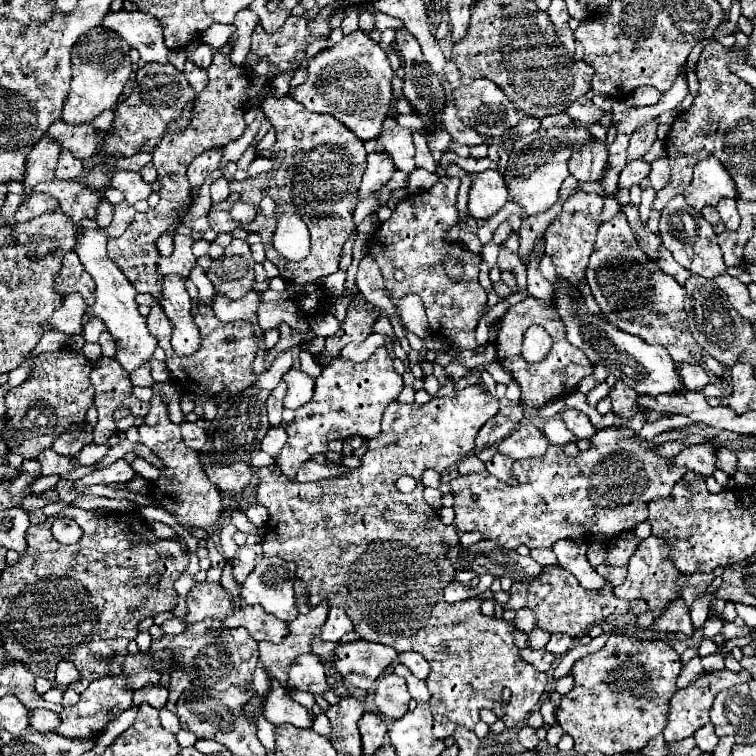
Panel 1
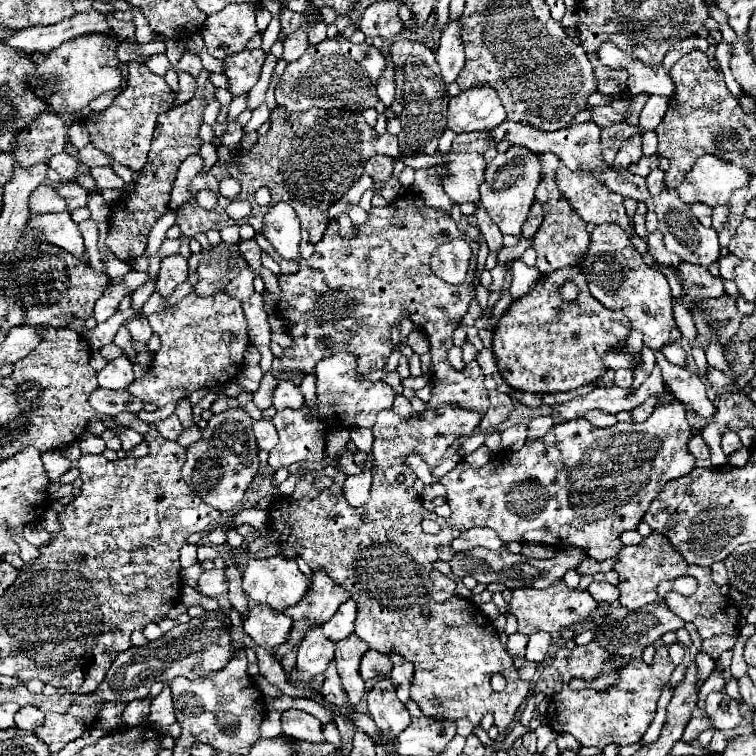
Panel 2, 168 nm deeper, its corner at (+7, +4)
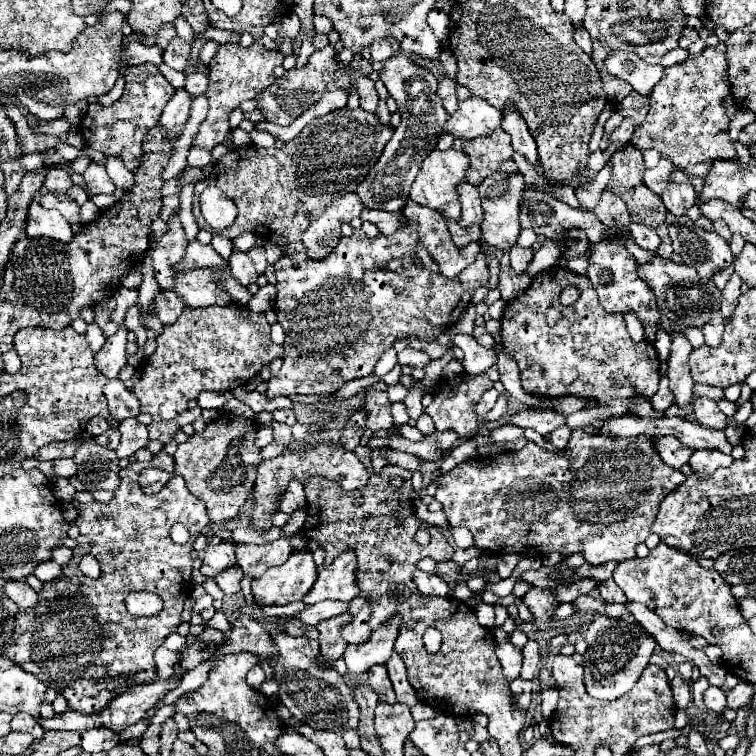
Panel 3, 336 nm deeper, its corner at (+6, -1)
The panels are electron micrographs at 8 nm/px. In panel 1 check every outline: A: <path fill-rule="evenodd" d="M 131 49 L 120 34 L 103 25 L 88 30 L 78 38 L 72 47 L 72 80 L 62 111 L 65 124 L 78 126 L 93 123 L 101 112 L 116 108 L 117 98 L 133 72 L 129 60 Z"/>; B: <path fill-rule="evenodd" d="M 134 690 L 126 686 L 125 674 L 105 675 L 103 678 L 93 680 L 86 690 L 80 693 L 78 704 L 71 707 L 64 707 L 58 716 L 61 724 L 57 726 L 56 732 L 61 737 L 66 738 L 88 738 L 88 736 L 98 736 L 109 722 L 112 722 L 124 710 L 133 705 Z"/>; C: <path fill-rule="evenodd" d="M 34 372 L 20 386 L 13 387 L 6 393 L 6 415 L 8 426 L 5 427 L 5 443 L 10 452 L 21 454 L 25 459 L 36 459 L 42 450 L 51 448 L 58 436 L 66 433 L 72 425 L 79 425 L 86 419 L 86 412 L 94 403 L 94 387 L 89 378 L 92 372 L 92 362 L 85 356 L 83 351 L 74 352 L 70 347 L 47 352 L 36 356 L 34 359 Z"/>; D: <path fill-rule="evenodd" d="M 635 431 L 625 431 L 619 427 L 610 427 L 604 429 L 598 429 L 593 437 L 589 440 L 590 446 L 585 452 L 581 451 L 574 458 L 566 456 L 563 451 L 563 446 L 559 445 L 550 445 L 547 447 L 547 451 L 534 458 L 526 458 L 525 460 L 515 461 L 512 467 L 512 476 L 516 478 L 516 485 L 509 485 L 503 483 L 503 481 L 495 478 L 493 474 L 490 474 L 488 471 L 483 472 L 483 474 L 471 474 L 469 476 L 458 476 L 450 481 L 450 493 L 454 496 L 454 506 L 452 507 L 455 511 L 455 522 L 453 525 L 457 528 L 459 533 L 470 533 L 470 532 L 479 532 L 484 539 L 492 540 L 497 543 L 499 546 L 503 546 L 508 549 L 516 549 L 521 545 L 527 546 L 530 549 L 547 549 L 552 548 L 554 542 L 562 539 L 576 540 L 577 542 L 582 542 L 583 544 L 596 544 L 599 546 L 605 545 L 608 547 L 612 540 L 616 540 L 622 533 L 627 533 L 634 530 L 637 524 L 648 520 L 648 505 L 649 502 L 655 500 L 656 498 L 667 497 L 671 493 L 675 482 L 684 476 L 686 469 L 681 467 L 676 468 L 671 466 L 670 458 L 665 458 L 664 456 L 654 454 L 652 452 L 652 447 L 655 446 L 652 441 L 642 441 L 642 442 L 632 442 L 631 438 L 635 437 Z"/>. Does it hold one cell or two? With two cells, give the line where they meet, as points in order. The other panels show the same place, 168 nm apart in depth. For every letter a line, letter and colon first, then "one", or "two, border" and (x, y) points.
A: one
B: one
C: one
D: one

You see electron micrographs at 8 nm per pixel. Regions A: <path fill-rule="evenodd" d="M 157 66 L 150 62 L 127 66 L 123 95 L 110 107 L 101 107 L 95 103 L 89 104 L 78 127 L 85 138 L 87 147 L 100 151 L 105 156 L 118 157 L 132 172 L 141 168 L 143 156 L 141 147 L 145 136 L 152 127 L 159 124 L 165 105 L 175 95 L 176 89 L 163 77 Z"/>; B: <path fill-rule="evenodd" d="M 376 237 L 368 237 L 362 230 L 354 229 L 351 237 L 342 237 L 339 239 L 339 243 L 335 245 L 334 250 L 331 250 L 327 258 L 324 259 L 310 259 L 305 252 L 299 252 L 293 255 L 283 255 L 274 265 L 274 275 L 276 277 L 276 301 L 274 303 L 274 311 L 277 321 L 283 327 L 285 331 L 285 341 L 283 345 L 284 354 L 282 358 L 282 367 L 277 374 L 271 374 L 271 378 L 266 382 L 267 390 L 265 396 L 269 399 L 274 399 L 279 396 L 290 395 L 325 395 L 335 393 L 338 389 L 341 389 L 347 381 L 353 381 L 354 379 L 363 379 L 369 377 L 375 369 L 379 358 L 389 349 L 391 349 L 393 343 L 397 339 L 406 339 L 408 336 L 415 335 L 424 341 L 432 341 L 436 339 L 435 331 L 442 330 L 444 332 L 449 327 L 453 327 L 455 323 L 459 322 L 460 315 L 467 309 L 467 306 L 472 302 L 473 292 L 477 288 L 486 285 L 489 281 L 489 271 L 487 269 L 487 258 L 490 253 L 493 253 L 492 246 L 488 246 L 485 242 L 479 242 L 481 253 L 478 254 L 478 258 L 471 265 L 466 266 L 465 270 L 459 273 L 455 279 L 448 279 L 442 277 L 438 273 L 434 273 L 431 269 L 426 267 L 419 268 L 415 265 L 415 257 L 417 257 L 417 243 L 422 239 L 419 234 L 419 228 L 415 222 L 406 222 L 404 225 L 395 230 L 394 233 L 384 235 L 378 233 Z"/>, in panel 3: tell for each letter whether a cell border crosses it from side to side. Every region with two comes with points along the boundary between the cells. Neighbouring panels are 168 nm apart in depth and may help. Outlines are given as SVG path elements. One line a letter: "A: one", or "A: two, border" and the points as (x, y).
A: one
B: one

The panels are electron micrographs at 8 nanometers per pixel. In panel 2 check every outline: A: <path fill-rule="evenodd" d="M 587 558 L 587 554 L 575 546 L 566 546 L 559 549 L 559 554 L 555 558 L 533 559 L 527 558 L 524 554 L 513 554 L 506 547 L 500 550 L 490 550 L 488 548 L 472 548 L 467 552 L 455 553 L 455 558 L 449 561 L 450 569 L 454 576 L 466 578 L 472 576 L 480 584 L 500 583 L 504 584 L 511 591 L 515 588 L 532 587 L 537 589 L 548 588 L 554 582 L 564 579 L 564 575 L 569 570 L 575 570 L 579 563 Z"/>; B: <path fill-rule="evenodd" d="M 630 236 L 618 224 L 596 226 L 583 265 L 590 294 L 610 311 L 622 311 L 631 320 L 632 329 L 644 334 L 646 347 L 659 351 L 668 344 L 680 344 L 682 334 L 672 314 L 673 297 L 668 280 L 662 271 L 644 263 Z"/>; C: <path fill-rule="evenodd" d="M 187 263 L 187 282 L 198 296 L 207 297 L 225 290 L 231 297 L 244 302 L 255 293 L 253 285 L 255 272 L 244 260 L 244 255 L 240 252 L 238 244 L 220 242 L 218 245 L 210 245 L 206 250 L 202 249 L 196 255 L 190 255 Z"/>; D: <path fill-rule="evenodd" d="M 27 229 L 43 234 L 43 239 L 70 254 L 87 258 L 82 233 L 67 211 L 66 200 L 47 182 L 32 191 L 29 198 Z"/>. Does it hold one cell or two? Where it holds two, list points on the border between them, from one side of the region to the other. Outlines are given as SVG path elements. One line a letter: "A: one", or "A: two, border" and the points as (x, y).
A: one
B: one
C: two, border (248, 267), (243, 267), (227, 283), (225, 286), (226, 290)
D: two, border (66, 211), (35, 213), (31, 217)

